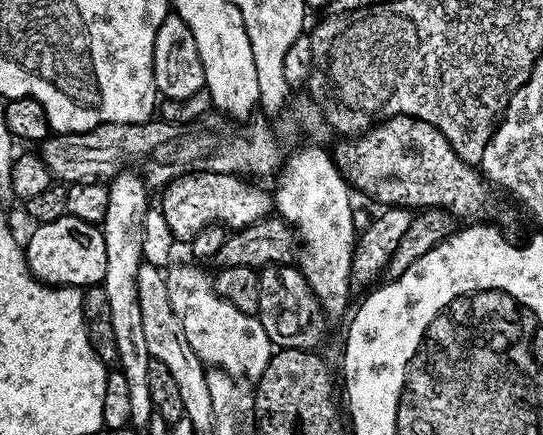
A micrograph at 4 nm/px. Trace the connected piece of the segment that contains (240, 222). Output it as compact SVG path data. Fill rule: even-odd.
M193 172L165 185L161 193L160 211L164 214L164 222L168 222L168 230L172 230L175 241L192 241L209 224L230 220L229 227L237 230L267 219L272 212L271 193L254 184L245 184L242 180L245 179L241 175L232 172Z

